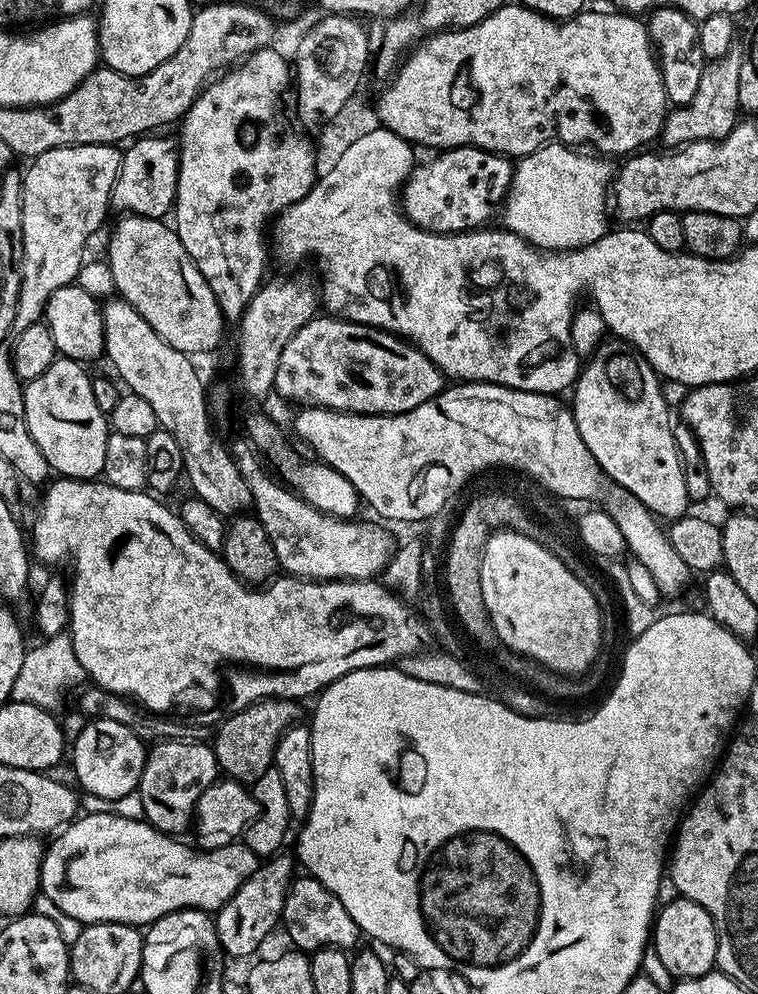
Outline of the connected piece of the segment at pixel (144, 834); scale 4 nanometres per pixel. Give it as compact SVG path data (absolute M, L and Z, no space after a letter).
M89 812L81 815L52 839L52 845L49 843L44 850L40 892L50 898L50 902L54 902L58 910L62 910L62 914L70 914L70 918L74 918L82 926L149 926L164 915L188 909L215 914L258 867L257 856L242 842L207 850L187 848L176 841L179 839L158 831L143 819L118 818L109 812Z

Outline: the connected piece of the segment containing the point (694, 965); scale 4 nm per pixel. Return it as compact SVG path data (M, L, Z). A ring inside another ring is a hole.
M672 898L659 909L654 917L654 931L650 936L651 947L656 949L666 970L674 978L698 978L713 971L716 963L716 927L706 910L698 902Z

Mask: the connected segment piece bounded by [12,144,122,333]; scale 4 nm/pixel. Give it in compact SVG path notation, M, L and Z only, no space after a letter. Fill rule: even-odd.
M91 144L90 146L62 146L58 150L46 150L46 154L31 157L28 169L22 172L22 250L20 251L20 293L12 332L26 330L26 326L41 323L46 302L54 290L73 283L80 268L86 263L84 251L88 239L104 224L110 213L112 187L120 172L122 152L114 144Z

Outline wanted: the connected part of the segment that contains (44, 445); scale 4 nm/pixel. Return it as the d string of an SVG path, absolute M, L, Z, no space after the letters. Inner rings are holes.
M57 358L46 370L46 374L38 374L38 378L24 384L24 409L30 438L38 442L38 450L42 450L53 473L73 480L91 480L103 473L106 442L110 431L109 417L102 410L98 410L98 402L94 402L92 376L84 368L87 367L79 360Z

